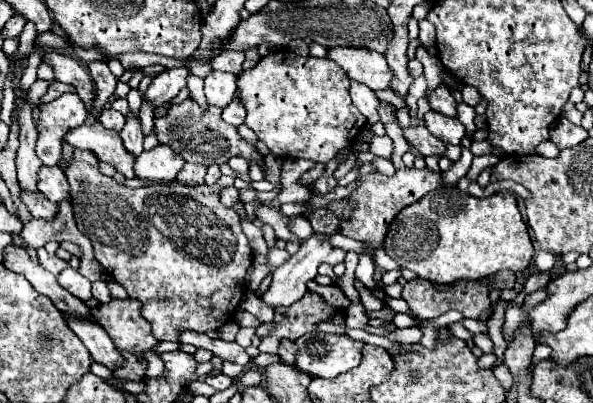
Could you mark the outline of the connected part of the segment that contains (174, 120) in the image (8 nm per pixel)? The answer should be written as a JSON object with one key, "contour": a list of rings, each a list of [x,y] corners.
{"contour":[[[191,98],[183,100],[181,104],[173,104],[163,118],[155,118],[153,132],[159,142],[165,142],[165,144],[173,146],[175,150],[179,150],[179,154],[187,162],[205,164],[205,166],[225,164],[231,156],[237,156],[237,154],[245,156],[247,160],[261,160],[263,162],[263,156],[237,134],[237,128],[223,122],[221,110],[217,110],[213,106],[209,106],[207,110],[201,110],[199,104]]]}

